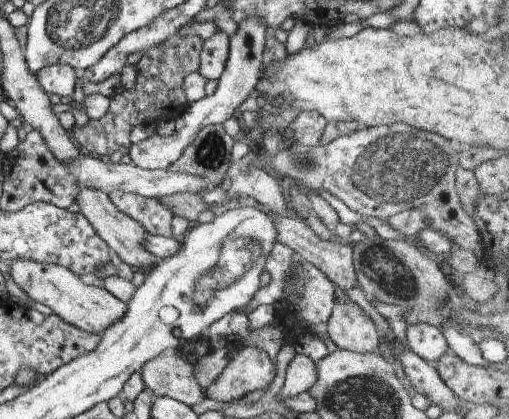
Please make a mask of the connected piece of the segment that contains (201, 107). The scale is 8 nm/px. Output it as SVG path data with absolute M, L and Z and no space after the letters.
M251 16L241 20L238 23L237 30L230 36L230 49L228 59L223 71L223 74L218 78L218 87L211 96L205 96L201 100L189 103L189 106L184 110L181 116L176 117L176 127L171 136L162 137L155 134L153 137L146 138L141 142L130 146L129 155L133 164L144 169L171 169L176 160L185 152L185 149L195 140L197 133L207 125L223 125L223 123L233 116L237 115L238 106L260 86L262 68L262 58L265 52L266 40L270 30L267 29L265 19L260 16Z

